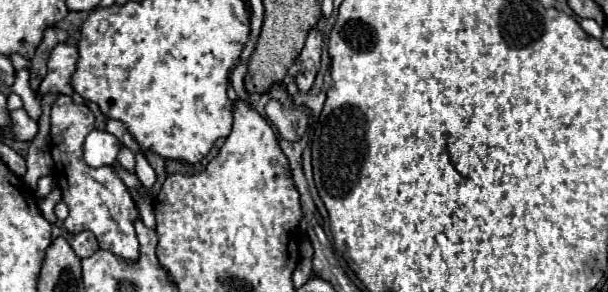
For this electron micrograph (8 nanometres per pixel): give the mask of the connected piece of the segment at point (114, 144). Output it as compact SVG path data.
M92 130L86 136L84 144L84 160L92 168L112 166L116 162L116 154L120 150L120 142L114 134L106 130Z

